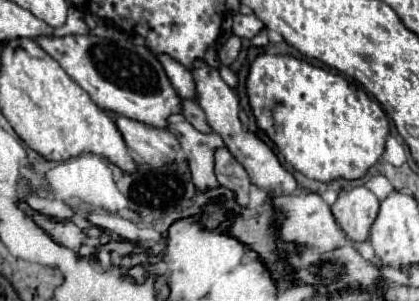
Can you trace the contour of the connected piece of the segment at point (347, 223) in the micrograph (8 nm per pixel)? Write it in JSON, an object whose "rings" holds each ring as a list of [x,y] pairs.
{"rings":[[[357,186],[349,192],[341,192],[331,210],[347,238],[353,242],[363,242],[369,238],[369,230],[377,218],[379,200],[365,186]]]}

